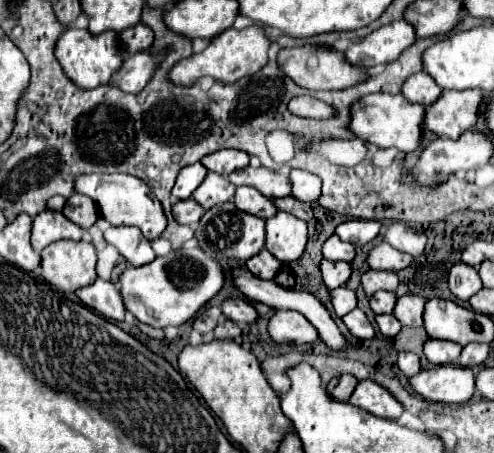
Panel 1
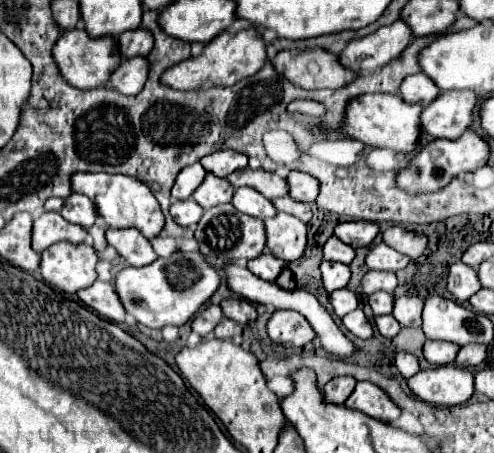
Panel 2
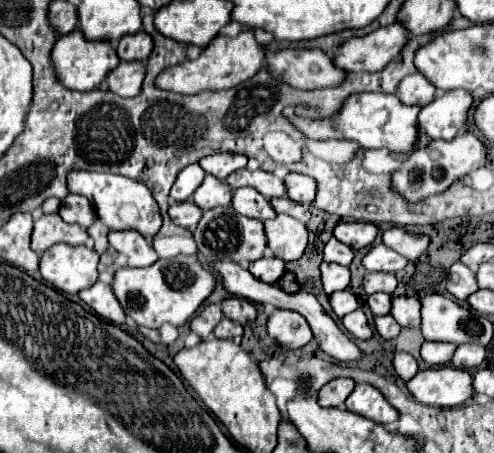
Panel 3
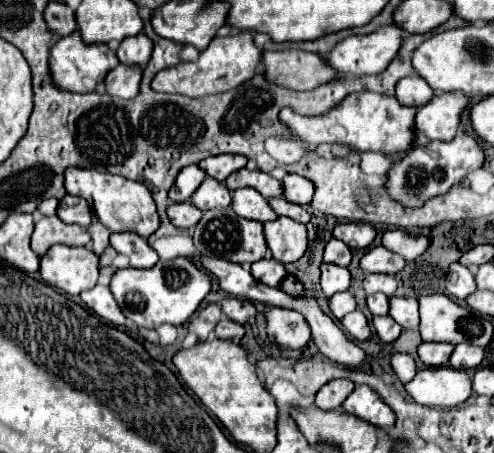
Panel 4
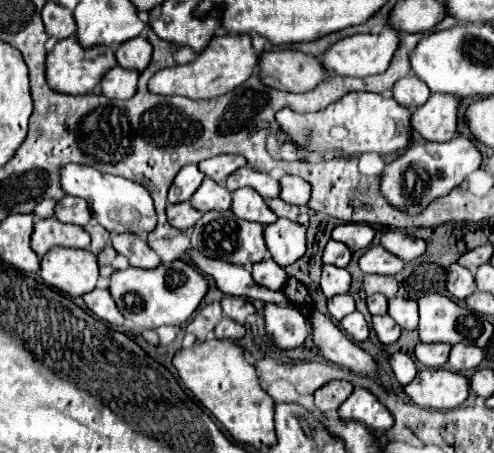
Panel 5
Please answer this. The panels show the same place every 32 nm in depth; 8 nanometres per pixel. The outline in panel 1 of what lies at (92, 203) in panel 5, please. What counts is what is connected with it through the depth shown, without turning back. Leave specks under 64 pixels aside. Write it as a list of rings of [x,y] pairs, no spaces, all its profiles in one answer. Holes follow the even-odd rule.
[[[84,174],[76,178],[74,190],[90,196],[96,206],[100,216],[110,222],[112,226],[136,226],[142,230],[142,234],[148,240],[154,240],[162,234],[166,228],[166,216],[162,212],[162,204],[156,200],[156,196],[150,192],[150,188],[142,182],[136,180],[136,176],[128,174]]]

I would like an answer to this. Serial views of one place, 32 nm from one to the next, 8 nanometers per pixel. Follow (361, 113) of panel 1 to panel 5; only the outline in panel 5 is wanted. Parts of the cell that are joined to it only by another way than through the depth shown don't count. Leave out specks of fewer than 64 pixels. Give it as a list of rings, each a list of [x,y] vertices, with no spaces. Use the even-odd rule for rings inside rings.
[[[350,92],[320,112],[300,114],[290,108],[282,108],[276,112],[276,122],[282,134],[302,150],[300,160],[304,162],[358,158],[366,152],[384,156],[404,150],[410,140],[410,136],[402,130],[402,124],[406,126],[410,122],[410,110],[402,108],[394,98],[382,98],[380,94],[372,92]]]

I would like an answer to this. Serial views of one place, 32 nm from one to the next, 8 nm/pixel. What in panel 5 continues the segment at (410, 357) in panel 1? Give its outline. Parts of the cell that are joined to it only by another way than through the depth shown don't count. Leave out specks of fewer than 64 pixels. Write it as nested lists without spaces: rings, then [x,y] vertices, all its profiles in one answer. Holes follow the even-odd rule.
[[[396,352],[390,356],[390,366],[392,366],[392,372],[394,372],[400,386],[406,386],[416,376],[414,360],[402,352]]]

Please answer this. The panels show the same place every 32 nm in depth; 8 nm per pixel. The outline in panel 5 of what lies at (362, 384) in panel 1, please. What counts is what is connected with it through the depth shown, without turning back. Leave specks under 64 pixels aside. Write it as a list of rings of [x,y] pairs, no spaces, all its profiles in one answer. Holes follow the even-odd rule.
[[[362,388],[354,390],[348,396],[348,400],[340,406],[338,418],[344,422],[348,422],[352,418],[354,422],[364,424],[366,428],[370,428],[378,434],[390,430],[394,424],[392,414],[378,402],[378,398],[372,396],[368,390],[362,390]]]

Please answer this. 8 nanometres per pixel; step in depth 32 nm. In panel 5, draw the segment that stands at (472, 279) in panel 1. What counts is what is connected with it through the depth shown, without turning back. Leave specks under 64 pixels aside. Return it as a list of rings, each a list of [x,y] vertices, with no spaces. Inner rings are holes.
[[[452,264],[452,266],[448,268],[446,288],[448,288],[448,292],[450,292],[456,300],[464,300],[468,294],[472,294],[472,292],[476,290],[472,272],[466,270],[466,268],[462,268],[460,264]]]

